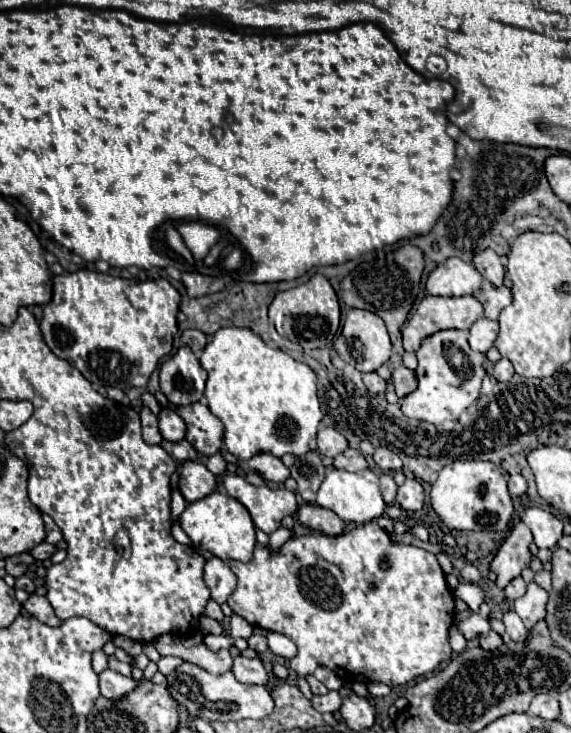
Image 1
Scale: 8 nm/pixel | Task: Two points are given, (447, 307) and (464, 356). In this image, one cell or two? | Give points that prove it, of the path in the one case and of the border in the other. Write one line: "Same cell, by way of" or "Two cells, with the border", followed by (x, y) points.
Two cells, with the border (416, 353), (419, 351), (419, 348), (421, 348), (423, 340), (426, 340), (429, 336), (433, 336), (433, 334), (436, 334), (441, 330), (468, 330)

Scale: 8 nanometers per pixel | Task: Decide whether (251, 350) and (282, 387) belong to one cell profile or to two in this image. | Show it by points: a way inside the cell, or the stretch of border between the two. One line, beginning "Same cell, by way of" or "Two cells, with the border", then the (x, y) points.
Same cell, by way of (287, 375)

